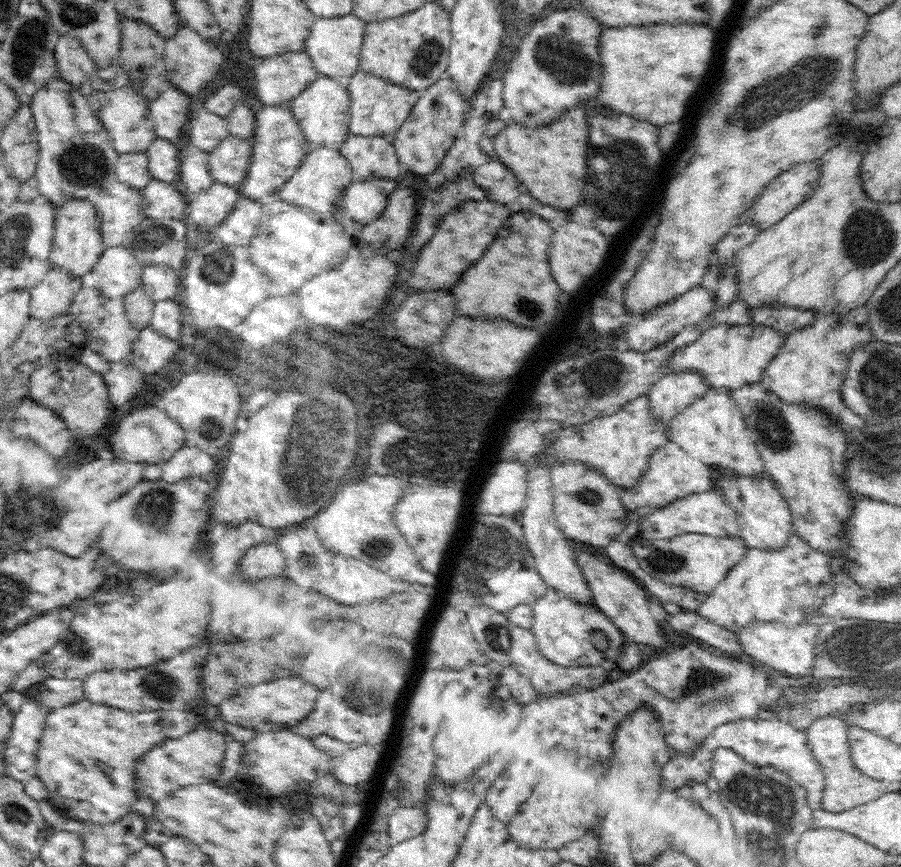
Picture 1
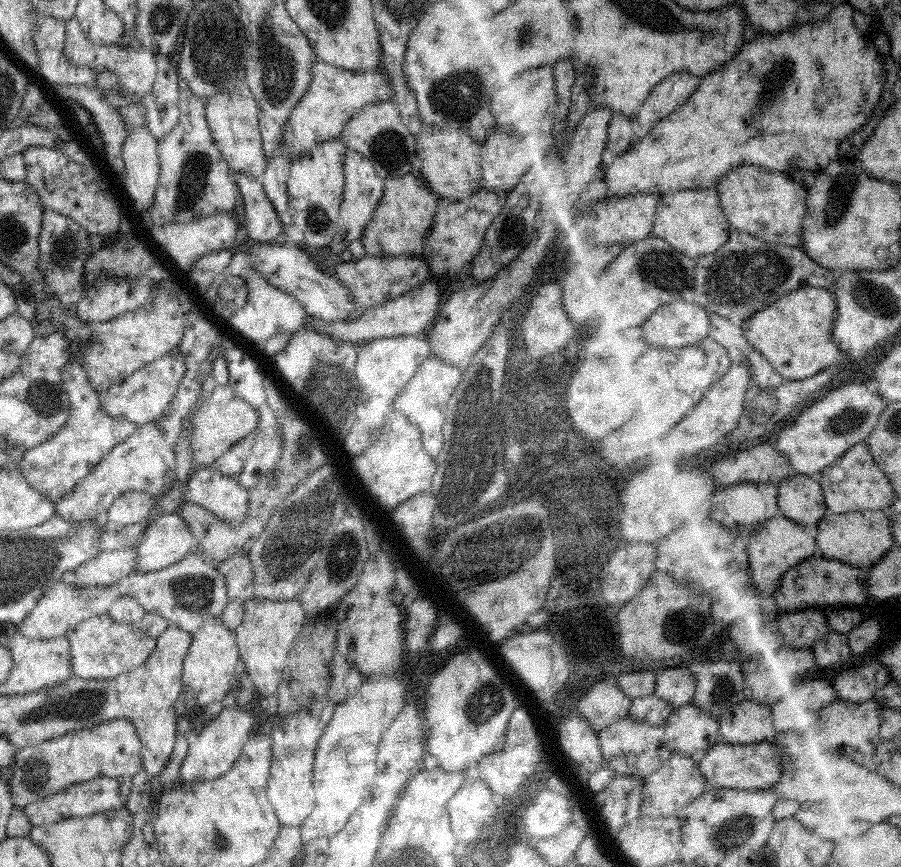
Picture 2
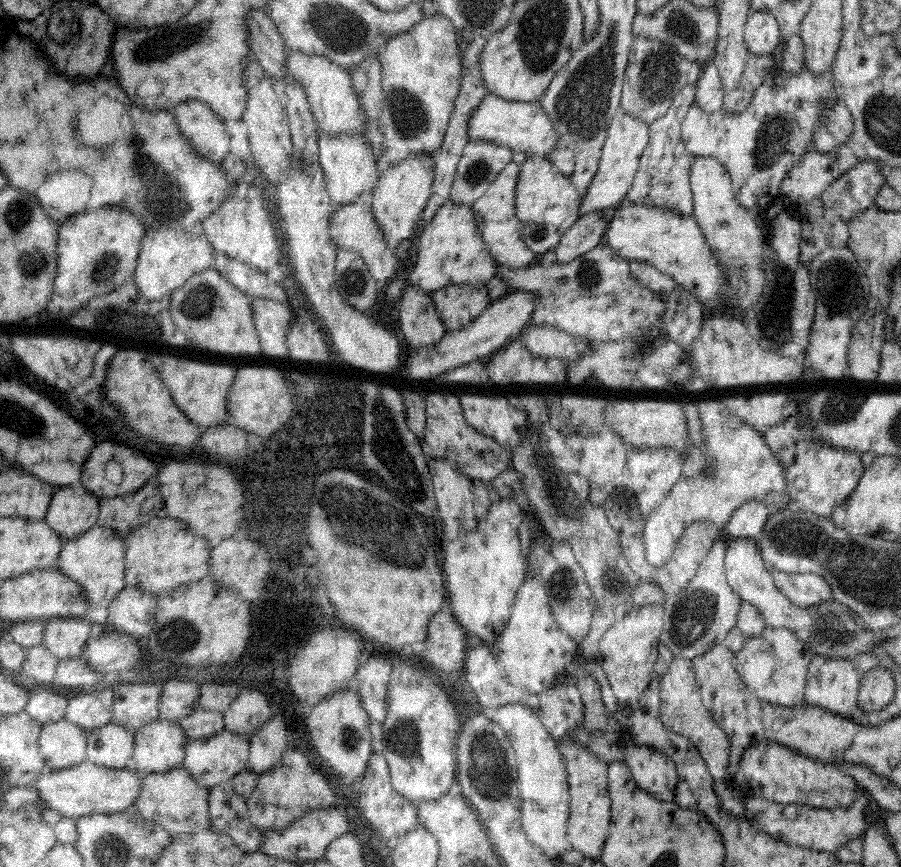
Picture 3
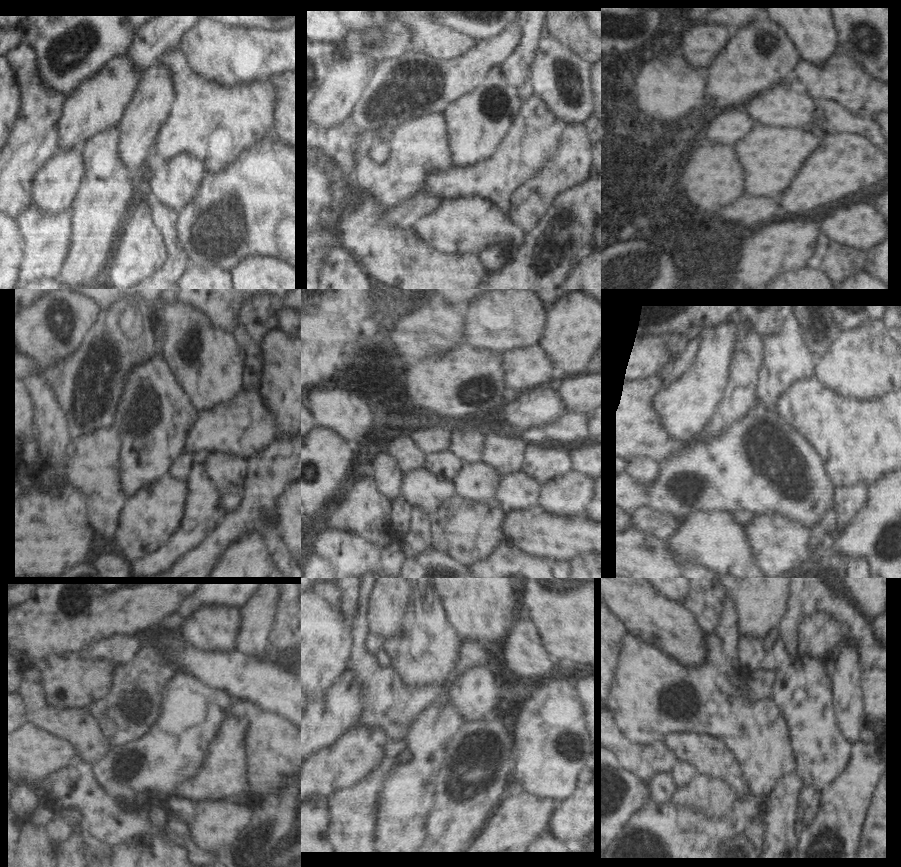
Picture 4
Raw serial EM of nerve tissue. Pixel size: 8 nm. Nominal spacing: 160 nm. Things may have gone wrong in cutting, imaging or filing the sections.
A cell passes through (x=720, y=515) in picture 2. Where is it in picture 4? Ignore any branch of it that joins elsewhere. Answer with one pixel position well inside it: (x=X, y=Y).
(x=830, y=257)

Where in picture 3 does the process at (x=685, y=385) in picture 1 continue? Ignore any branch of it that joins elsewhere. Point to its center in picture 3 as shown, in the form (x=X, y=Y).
(x=350, y=171)

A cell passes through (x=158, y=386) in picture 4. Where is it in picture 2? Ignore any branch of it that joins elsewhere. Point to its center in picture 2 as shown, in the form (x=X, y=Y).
(x=278, y=58)

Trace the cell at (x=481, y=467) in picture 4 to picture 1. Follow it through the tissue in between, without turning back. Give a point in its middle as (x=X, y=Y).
(x=116, y=275)

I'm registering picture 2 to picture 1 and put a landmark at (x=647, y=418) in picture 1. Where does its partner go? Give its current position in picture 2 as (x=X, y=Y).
(x=461, y=209)

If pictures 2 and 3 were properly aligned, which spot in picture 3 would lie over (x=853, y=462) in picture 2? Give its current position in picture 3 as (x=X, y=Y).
(x=31, y=470)

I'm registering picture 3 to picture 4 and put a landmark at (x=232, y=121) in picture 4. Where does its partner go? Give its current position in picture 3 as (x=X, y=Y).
(x=139, y=76)

